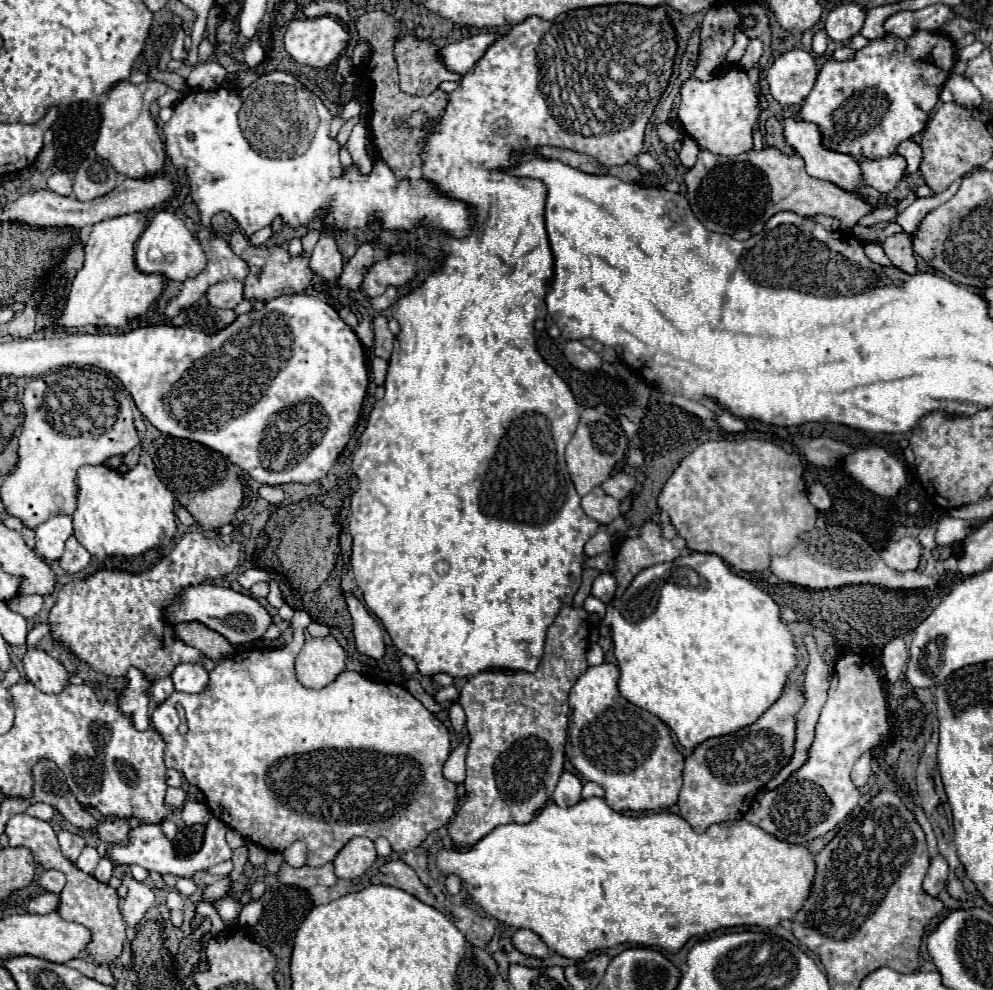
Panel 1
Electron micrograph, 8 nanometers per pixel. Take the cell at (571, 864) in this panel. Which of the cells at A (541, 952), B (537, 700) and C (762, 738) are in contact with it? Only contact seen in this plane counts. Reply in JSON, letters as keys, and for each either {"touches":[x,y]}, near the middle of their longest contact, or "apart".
{"A":{"touches":[536,934]},"B":{"touches":[501,824]},"C":{"touches":[709,826]}}

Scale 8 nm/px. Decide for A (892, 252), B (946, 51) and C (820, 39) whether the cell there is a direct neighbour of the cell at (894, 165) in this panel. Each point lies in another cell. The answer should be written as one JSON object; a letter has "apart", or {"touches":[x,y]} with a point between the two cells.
{"A":"apart","B":{"touches":[877,156]},"C":"apart"}

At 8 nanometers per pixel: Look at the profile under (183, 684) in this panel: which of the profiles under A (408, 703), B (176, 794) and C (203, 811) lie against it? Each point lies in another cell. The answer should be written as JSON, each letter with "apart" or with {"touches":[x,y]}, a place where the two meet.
{"A":{"touches":[197,692]},"B":"apart","C":"apart"}

